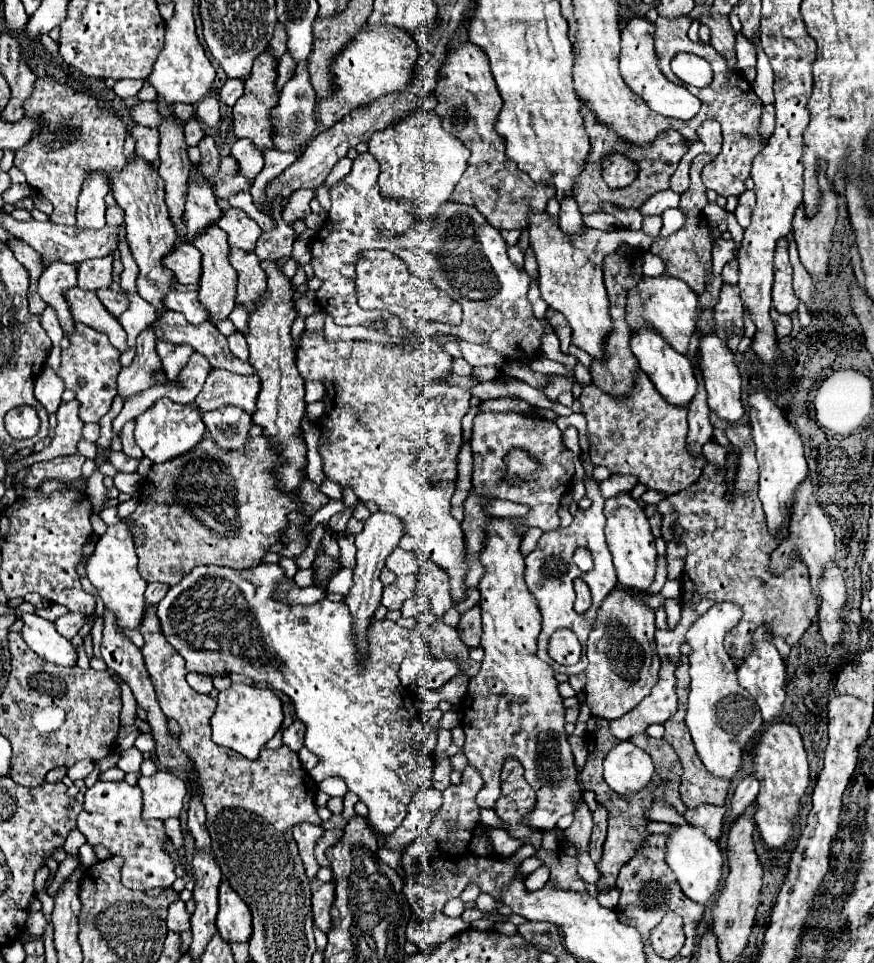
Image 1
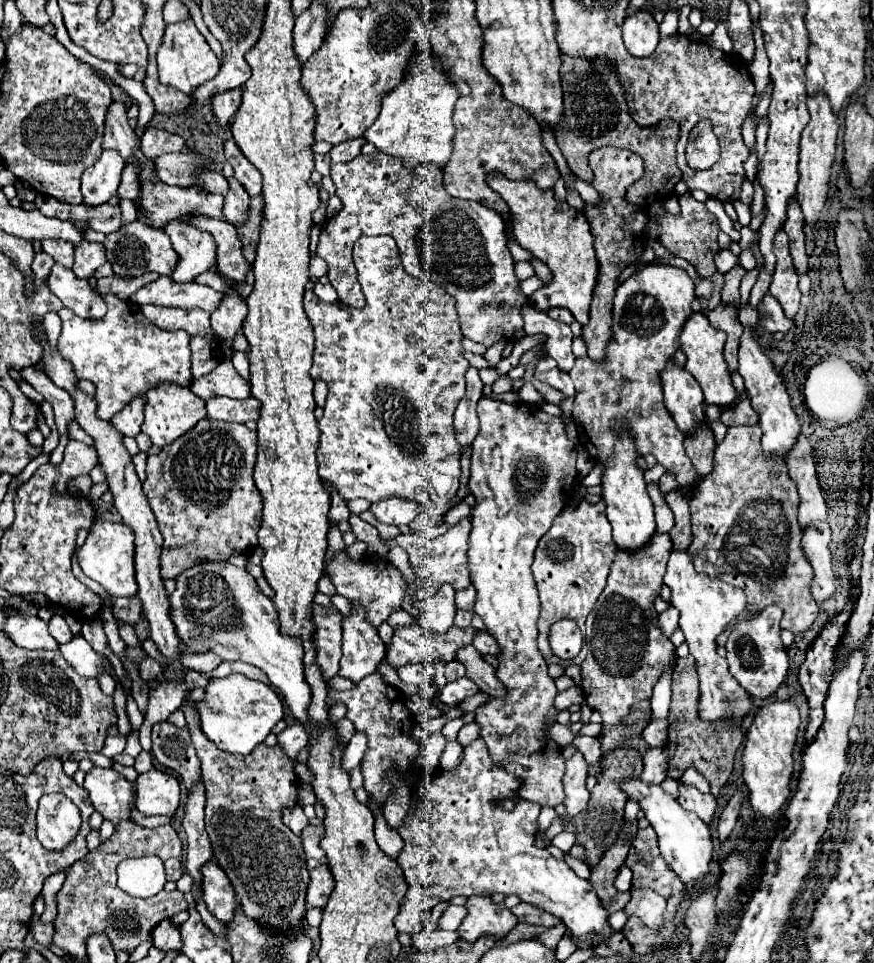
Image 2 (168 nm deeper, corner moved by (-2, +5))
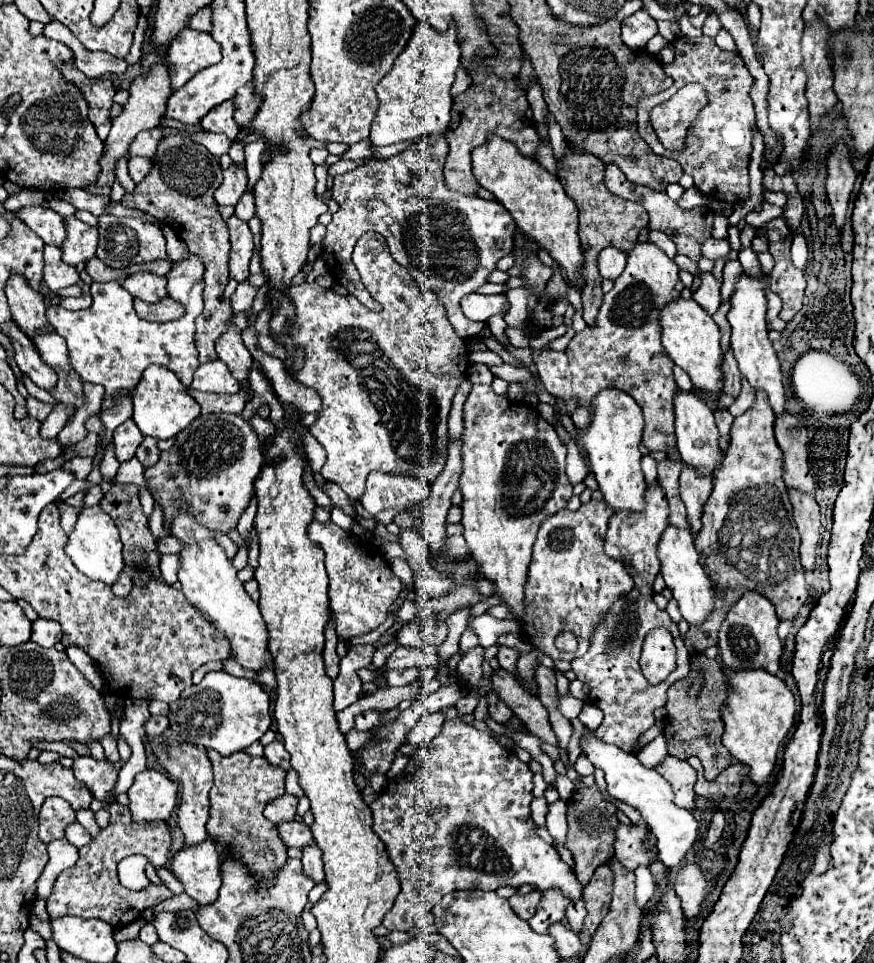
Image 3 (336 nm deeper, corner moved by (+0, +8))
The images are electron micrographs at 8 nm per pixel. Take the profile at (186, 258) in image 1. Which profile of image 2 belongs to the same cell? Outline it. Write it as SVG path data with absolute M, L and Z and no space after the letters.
M135 219L127 223L125 227L121 227L119 231L107 235L103 245L107 247L107 261L111 263L115 275L137 277L137 275L143 275L145 271L155 271L159 275L171 275L179 259L175 249L171 247L171 239L167 237L167 233L163 233L163 229L151 229L141 219Z

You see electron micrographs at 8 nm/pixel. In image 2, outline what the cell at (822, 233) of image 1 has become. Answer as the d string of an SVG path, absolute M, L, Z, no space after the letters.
M815 93L815 97L809 97L807 101L811 121L803 129L801 135L801 157L799 157L799 183L797 183L797 201L803 209L805 221L813 225L817 221L819 211L823 209L827 201L827 189L829 189L829 177L831 177L831 165L835 159L835 139L837 139L837 115L833 113L827 97L823 93Z

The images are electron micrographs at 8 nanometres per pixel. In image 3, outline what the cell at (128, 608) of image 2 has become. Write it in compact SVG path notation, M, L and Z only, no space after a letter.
M121 572L119 582L117 582L117 584L113 584L111 588L113 588L113 594L115 594L115 596L119 596L119 598L127 598L127 596L129 596L129 592L131 592L131 588L133 588L131 576L129 576L127 572Z

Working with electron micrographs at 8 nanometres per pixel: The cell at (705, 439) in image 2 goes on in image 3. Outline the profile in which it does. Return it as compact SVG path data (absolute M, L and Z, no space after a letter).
M683 464L681 470L681 500L687 506L687 518L691 524L693 534L697 534L697 530L701 528L701 510L705 500L711 494L713 488L713 476L701 476L693 466Z

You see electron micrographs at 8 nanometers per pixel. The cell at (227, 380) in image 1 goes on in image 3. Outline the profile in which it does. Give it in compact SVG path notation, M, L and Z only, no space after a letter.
M215 360L195 370L191 388L203 392L217 392L217 394L237 394L241 386L233 378L229 368L221 360Z

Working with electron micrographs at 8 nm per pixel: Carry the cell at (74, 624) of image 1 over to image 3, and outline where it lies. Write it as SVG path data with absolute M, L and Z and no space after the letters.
M37 618L33 622L33 634L31 634L31 640L37 642L39 646L55 646L57 642L61 642L63 638L63 632L61 632L61 626L53 620L43 620L43 618Z

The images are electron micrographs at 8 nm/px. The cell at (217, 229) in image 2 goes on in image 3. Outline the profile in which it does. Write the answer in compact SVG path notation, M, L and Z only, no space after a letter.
M179 134L163 136L163 142L153 156L153 170L141 184L137 184L133 194L123 196L131 200L137 210L149 212L151 216L165 220L183 238L187 248L205 262L204 308L195 322L195 344L201 364L217 360L215 340L221 336L221 330L227 330L227 320L233 316L231 302L223 296L229 281L229 230L227 222L219 216L213 198L213 192L221 184L221 178L223 174L219 168L219 158L215 158L205 146Z

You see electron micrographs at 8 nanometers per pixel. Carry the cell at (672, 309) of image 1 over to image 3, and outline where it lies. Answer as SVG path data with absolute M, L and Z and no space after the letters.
M637 242L633 246L623 274L615 280L613 290L607 292L603 298L595 326L575 334L575 338L569 342L565 350L569 358L569 370L573 374L573 398L577 400L577 408L573 410L573 416L571 416L577 430L585 430L589 426L593 418L593 404L591 404L593 398L601 390L615 388L633 396L633 400L641 406L643 418L645 418L643 446L649 452L655 452L655 450L667 452L671 448L677 448L675 426L673 426L673 394L677 390L677 384L673 380L673 370L671 370L673 360L665 354L665 348L661 346L661 324L659 324L659 316L665 304L681 298L677 284L679 284L679 266L671 258L667 258L663 250L659 250L657 246L649 242L643 242L643 244Z

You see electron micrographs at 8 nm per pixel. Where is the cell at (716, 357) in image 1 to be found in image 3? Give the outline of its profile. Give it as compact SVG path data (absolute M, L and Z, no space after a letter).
M681 298L665 306L665 310L661 312L661 326L663 326L661 342L669 358L689 374L695 388L711 392L711 394L719 394L723 388L721 346L719 346L721 334L713 318L695 300Z

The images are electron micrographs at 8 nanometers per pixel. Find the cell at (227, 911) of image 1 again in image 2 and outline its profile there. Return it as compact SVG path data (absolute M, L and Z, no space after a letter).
M215 859L203 865L203 901L219 921L231 921L231 913L235 911L235 905L239 905L227 875Z

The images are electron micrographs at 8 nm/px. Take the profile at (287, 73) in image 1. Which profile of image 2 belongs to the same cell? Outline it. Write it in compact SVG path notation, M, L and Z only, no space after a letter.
M311 1L311 5L297 17L293 39L299 61L307 61L313 51L319 49L327 31L327 5L323 1Z

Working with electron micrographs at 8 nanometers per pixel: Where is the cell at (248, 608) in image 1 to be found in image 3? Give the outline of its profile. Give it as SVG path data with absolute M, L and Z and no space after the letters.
M185 506L183 512L175 516L171 534L187 544L187 548L181 552L181 568L179 568L179 582L183 586L181 592L209 622L215 624L215 628L221 634L229 638L231 658L237 660L243 668L253 672L265 666L273 666L275 658L269 650L269 632L265 620L261 618L259 606L245 592L243 582L237 578L237 570L225 556L223 548L215 542L215 534L197 524Z

